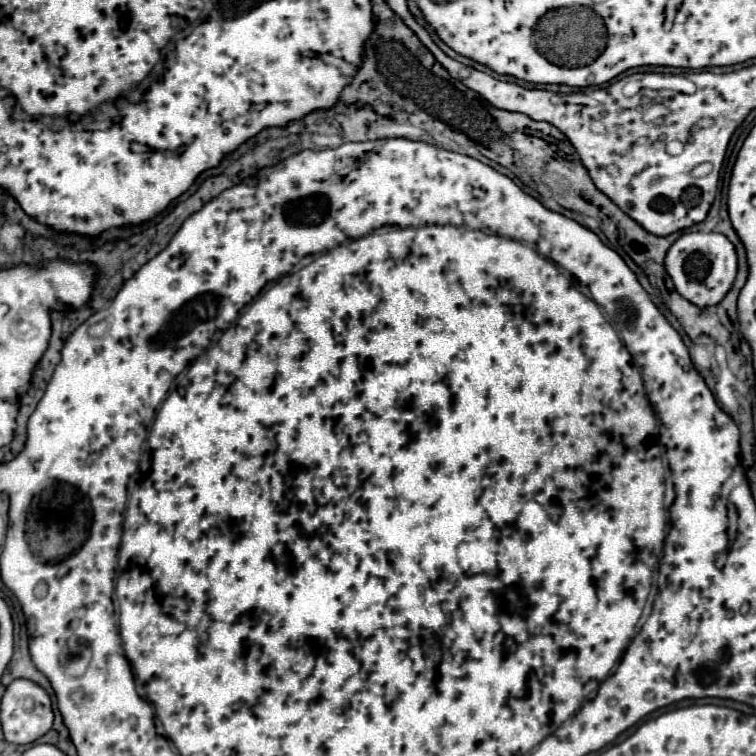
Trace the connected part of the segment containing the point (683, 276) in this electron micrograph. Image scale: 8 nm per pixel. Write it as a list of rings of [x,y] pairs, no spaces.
[[[687,232],[667,250],[665,270],[677,292],[699,308],[719,304],[729,292],[737,274],[737,254],[727,236],[717,232]]]

